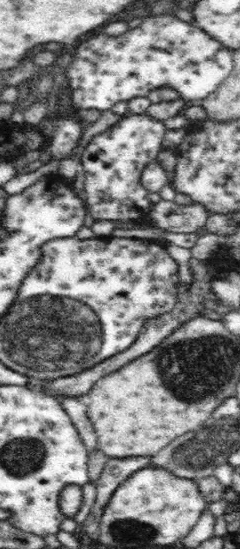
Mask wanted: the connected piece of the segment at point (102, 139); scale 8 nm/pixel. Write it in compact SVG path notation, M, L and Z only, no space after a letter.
M126 112L108 130L90 139L81 158L85 172L84 188L90 218L110 222L110 226L130 226L130 222L150 222L149 192L141 184L141 174L163 148L164 120L146 112Z

